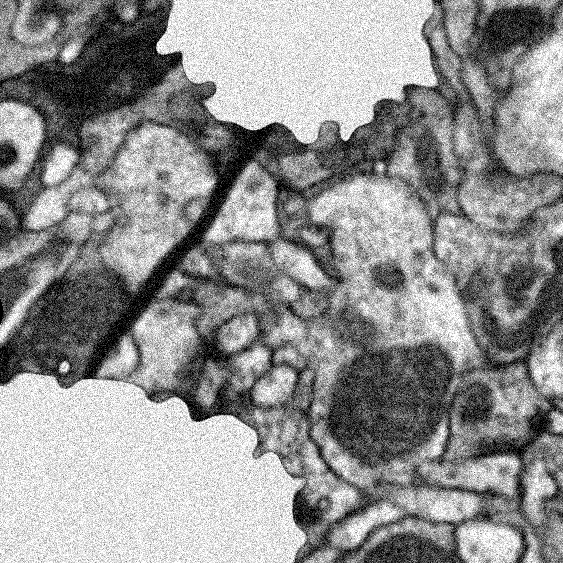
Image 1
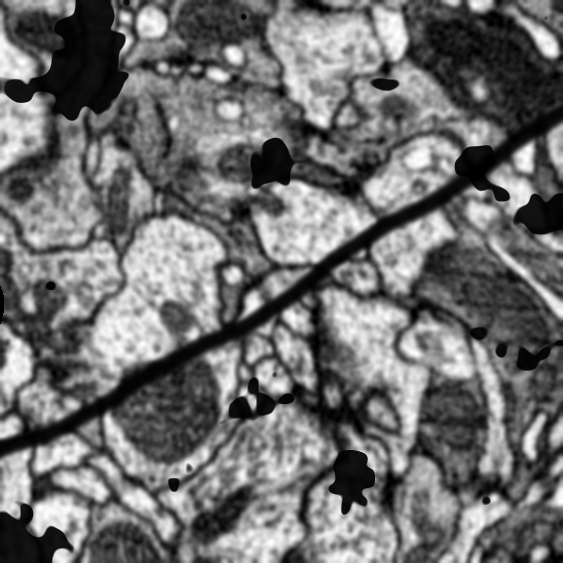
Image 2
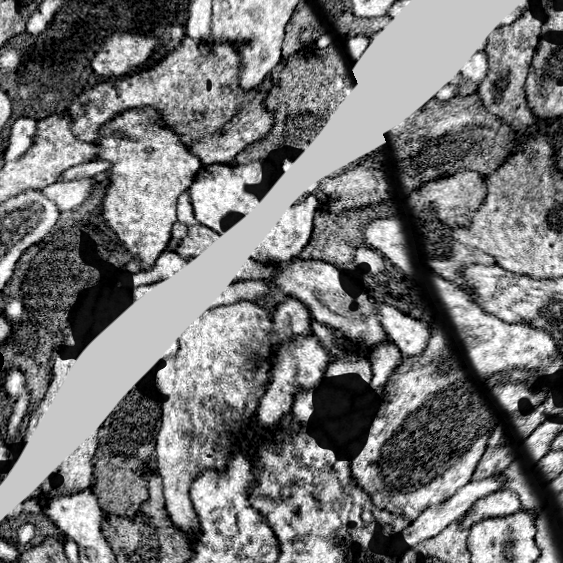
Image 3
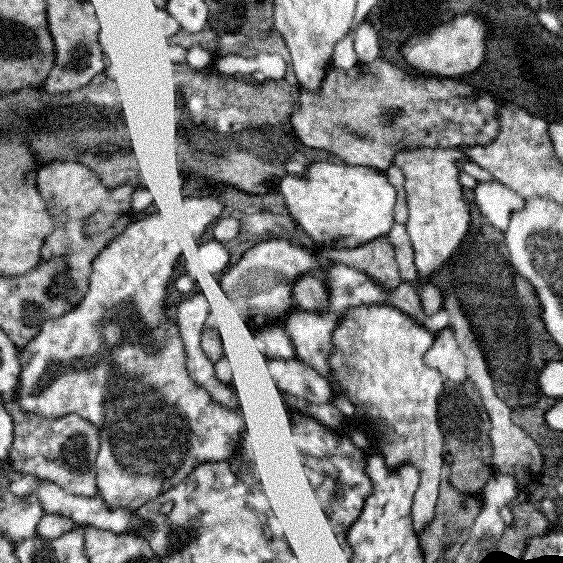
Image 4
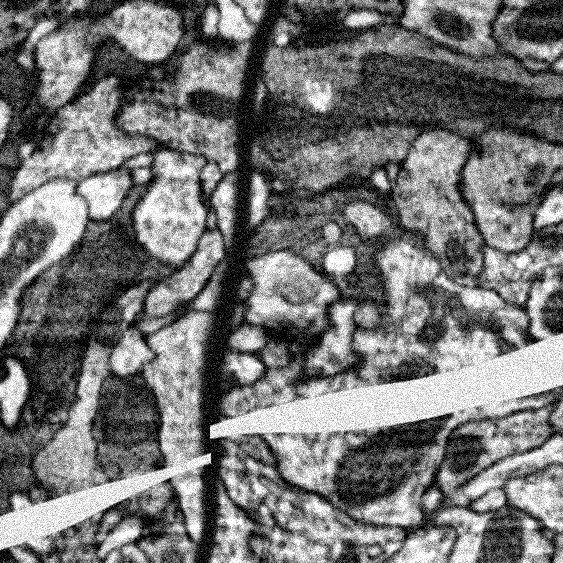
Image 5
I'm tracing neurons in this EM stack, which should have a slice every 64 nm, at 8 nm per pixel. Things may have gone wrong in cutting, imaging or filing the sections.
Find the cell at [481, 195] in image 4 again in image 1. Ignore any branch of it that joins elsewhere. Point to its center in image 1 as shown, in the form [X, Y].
[74, 229]

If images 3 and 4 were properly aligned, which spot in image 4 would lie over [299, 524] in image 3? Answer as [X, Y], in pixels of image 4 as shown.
[329, 510]

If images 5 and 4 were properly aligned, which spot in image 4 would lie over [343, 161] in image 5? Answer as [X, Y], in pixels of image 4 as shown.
[212, 170]

